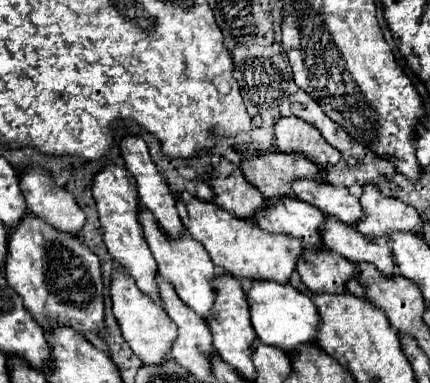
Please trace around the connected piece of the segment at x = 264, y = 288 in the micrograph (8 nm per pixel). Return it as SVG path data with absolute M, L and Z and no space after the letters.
M251 280L247 290L247 304L251 310L251 326L257 338L269 346L291 352L301 344L315 344L319 314L313 300L293 288L291 284L277 284L273 280Z

